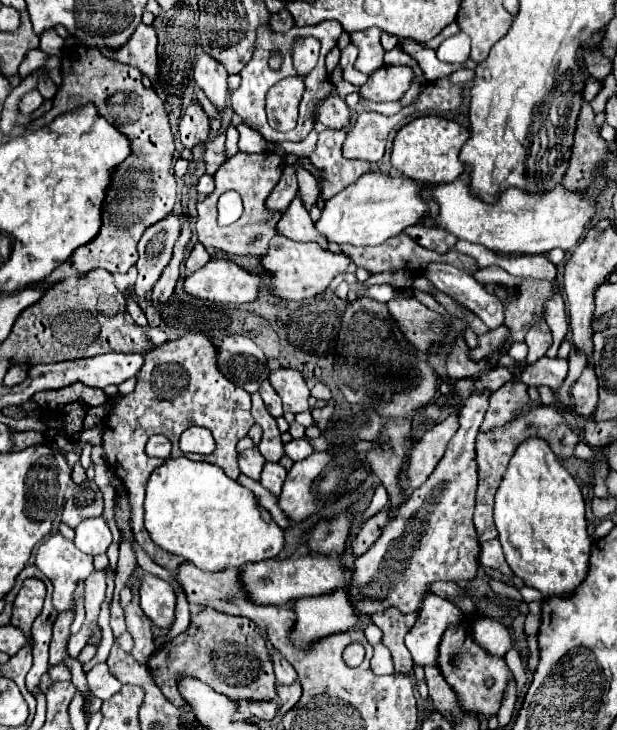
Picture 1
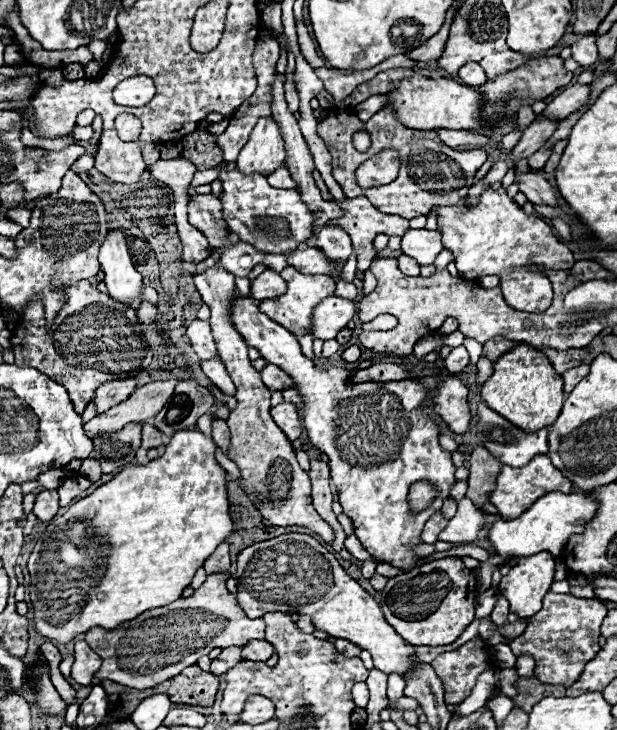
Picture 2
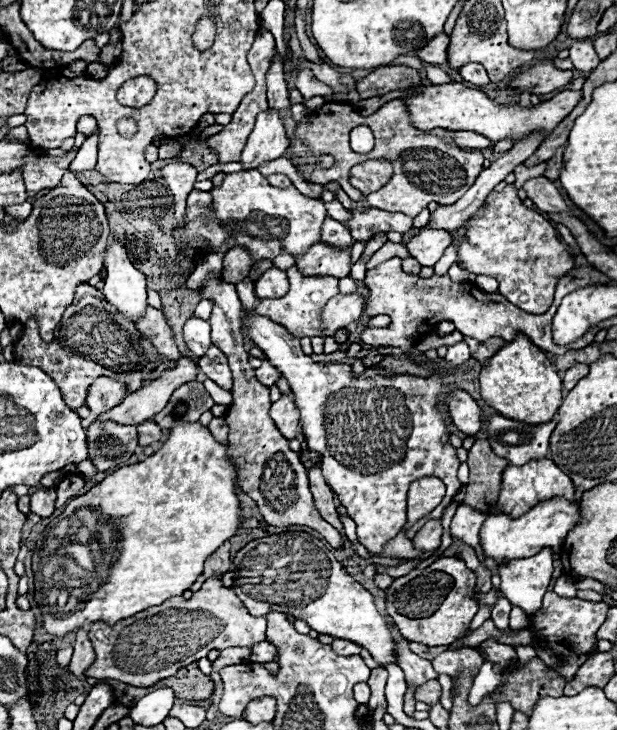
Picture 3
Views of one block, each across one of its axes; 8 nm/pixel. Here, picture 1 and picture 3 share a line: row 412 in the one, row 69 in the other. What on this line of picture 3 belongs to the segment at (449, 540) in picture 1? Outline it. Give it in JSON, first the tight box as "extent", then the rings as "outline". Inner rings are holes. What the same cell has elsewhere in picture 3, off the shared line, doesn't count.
{"extent":[460,62,490,86],"outline":[[[470,62],[470,64],[462,66],[462,68],[460,68],[460,76],[462,76],[466,82],[472,82],[472,84],[476,84],[476,86],[484,86],[484,84],[490,82],[484,66],[482,66],[482,64],[476,64],[476,62]]]}

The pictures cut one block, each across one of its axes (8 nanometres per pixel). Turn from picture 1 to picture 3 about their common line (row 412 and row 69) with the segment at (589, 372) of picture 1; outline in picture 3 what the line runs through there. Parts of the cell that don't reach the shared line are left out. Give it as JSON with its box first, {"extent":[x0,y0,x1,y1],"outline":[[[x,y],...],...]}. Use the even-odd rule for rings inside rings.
{"extent":[570,40,600,74],"outline":[[[578,40],[570,48],[570,60],[574,62],[574,68],[582,74],[590,74],[590,70],[594,70],[594,66],[598,66],[600,62],[592,40]]]}

